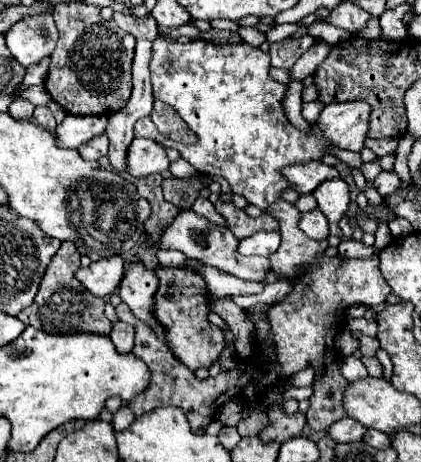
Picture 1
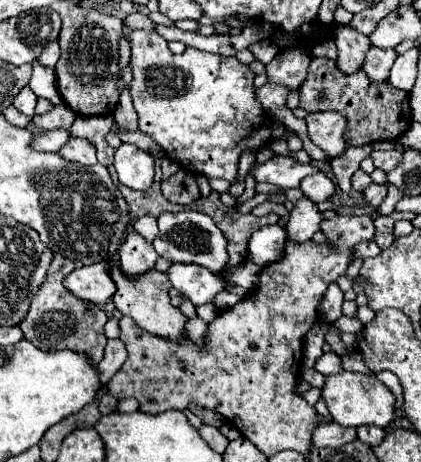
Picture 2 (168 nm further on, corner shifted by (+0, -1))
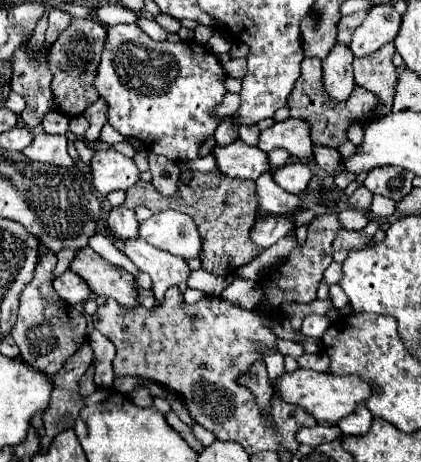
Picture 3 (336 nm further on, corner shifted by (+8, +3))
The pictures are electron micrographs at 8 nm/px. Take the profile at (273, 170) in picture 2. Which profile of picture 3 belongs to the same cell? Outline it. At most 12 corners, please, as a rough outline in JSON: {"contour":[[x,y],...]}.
{"contour":[[242,140],[214,146],[222,174],[256,180],[276,170],[260,148]]}

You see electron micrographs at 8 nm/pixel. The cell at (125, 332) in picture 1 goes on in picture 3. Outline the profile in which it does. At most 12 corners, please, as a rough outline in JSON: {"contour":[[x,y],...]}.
{"contour":[[94,364],[80,380],[78,390],[88,396],[96,390],[94,386]]}

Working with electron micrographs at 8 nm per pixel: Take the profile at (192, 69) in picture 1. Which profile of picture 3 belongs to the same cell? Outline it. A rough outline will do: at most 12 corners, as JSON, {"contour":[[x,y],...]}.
{"contour":[[106,30],[108,124],[174,162],[216,132],[226,72],[198,42]]}

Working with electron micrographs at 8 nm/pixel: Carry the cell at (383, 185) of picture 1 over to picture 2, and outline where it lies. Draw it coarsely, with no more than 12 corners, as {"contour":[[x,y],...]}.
{"contour":[[370,184],[364,190],[366,202],[374,208],[386,196],[386,184]]}

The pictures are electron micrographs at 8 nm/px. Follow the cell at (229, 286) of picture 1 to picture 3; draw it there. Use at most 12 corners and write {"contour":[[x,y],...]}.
{"contour":[[104,220],[96,232],[110,238],[140,272],[150,274],[154,298],[188,280],[182,258],[144,242],[122,240]]}

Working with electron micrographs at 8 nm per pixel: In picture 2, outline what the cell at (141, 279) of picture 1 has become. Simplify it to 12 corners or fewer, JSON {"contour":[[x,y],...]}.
{"contour":[[138,232],[118,254],[120,270],[136,278],[154,270],[158,254]]}

